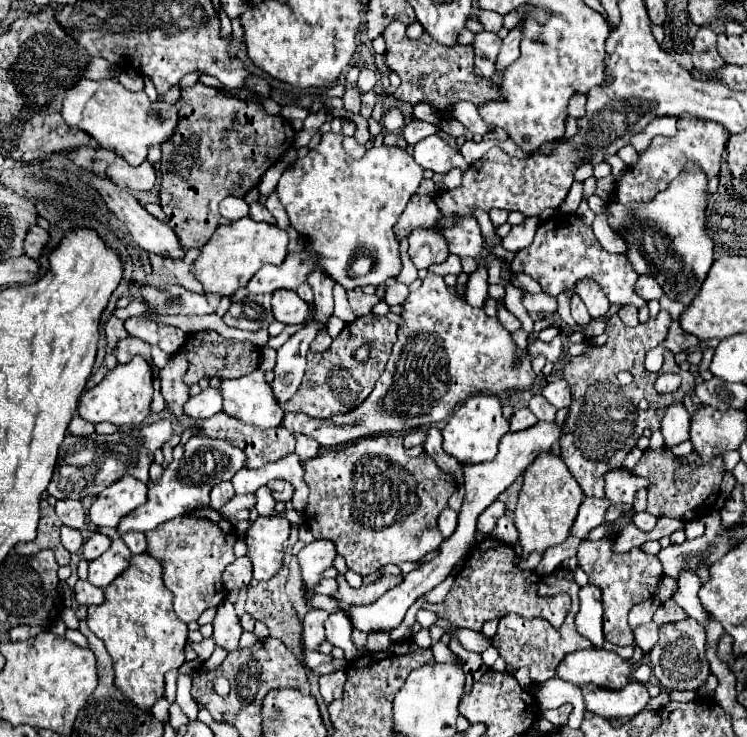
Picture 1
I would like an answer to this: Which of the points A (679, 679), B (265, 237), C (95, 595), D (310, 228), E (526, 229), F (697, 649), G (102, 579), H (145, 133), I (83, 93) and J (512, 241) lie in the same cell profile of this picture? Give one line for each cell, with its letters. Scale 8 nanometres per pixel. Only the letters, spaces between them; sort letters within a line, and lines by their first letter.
A F
B
C
D
E J
G
H I

